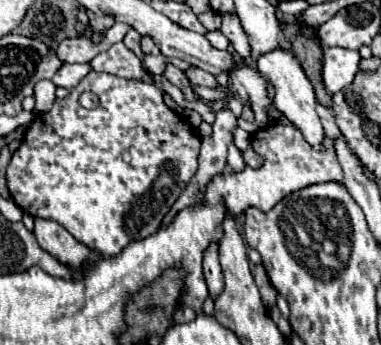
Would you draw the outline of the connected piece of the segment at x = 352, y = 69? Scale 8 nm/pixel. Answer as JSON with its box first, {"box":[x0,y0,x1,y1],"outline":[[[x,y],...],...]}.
{"box":[324,48,360,94],"outline":[[[326,48],[324,50],[324,84],[330,94],[340,92],[348,86],[358,72],[360,54],[346,48]]]}

